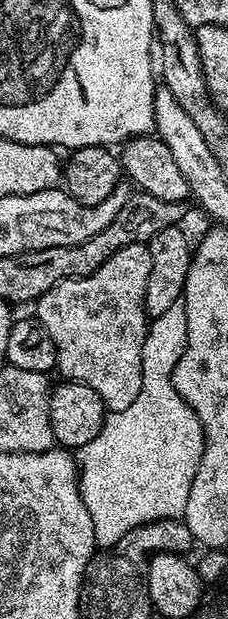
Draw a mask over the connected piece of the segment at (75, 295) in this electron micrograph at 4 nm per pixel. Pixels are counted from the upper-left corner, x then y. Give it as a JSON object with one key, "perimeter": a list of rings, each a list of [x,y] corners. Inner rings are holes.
{"perimeter":[[[146,243],[125,245],[101,269],[89,273],[80,279],[66,279],[37,300],[39,312],[37,318],[41,326],[53,337],[57,371],[64,380],[72,383],[84,383],[101,397],[108,412],[129,409],[141,393],[141,349],[149,326],[149,316],[145,309],[145,285],[149,282],[151,258]]]}

